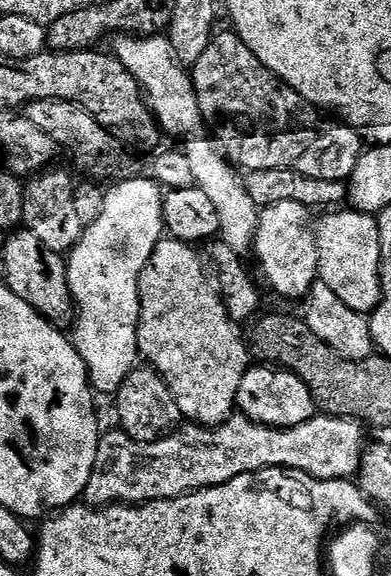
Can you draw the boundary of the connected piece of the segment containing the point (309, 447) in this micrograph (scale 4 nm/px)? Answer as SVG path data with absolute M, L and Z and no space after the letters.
M233 415L221 425L208 428L195 423L181 424L178 431L156 441L136 441L123 431L105 432L100 438L94 471L90 475L90 483L86 483L84 488L83 500L93 507L117 503L141 506L145 501L165 501L181 497L184 493L195 493L197 489L209 489L243 473L257 473L259 469L297 469L320 481L352 479L359 474L360 459L366 448L363 428L365 426L359 420L350 417L317 415L298 427L271 429L243 415Z

